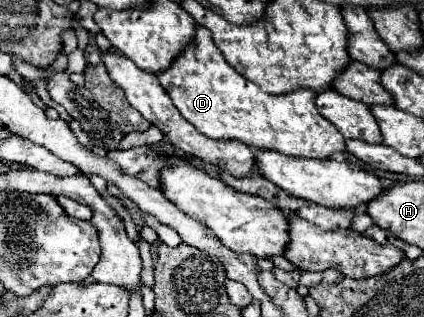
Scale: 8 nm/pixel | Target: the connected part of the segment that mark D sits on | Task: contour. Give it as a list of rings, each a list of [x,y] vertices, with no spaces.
[[[197,26],[195,42],[175,58],[169,70],[159,74],[159,82],[183,118],[213,140],[239,140],[247,146],[297,158],[323,160],[331,158],[335,152],[345,152],[345,138],[317,112],[315,94],[311,90],[303,88],[283,96],[263,94],[259,86],[243,80],[243,76],[227,64],[213,44],[211,32],[203,26]]]

